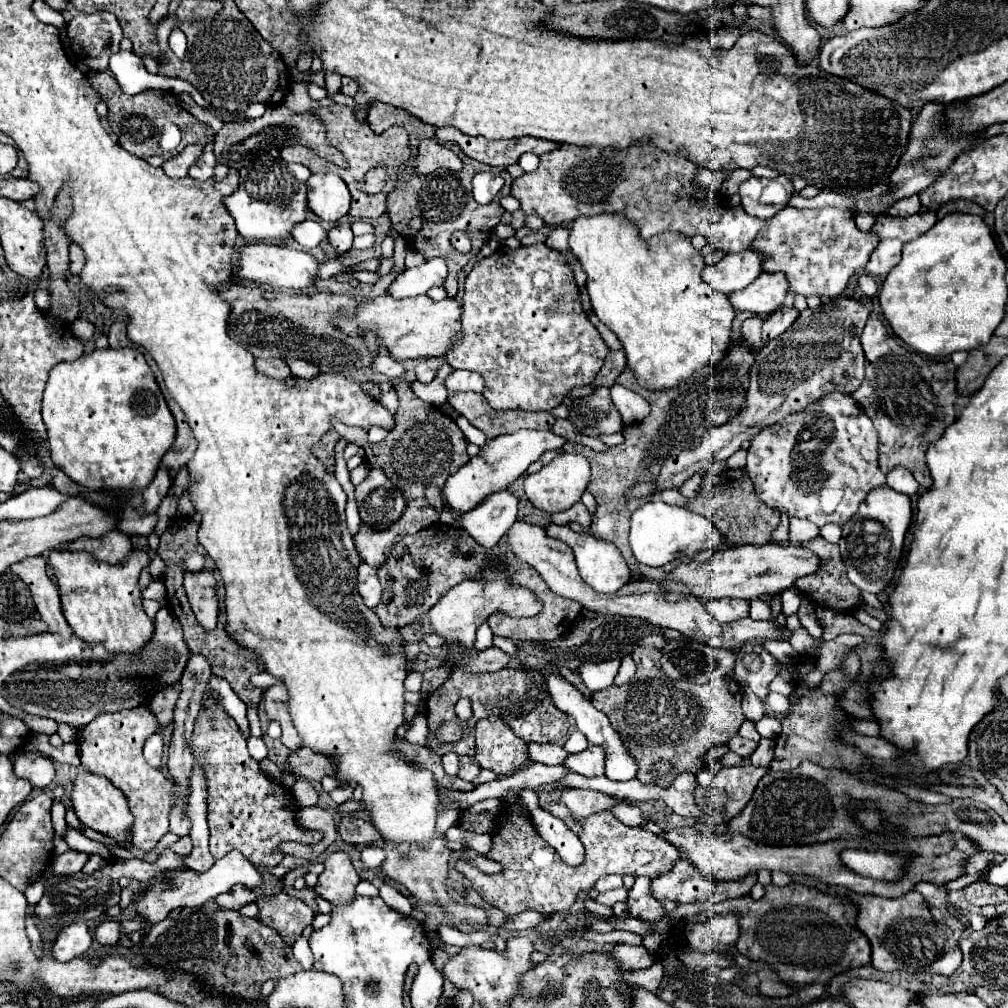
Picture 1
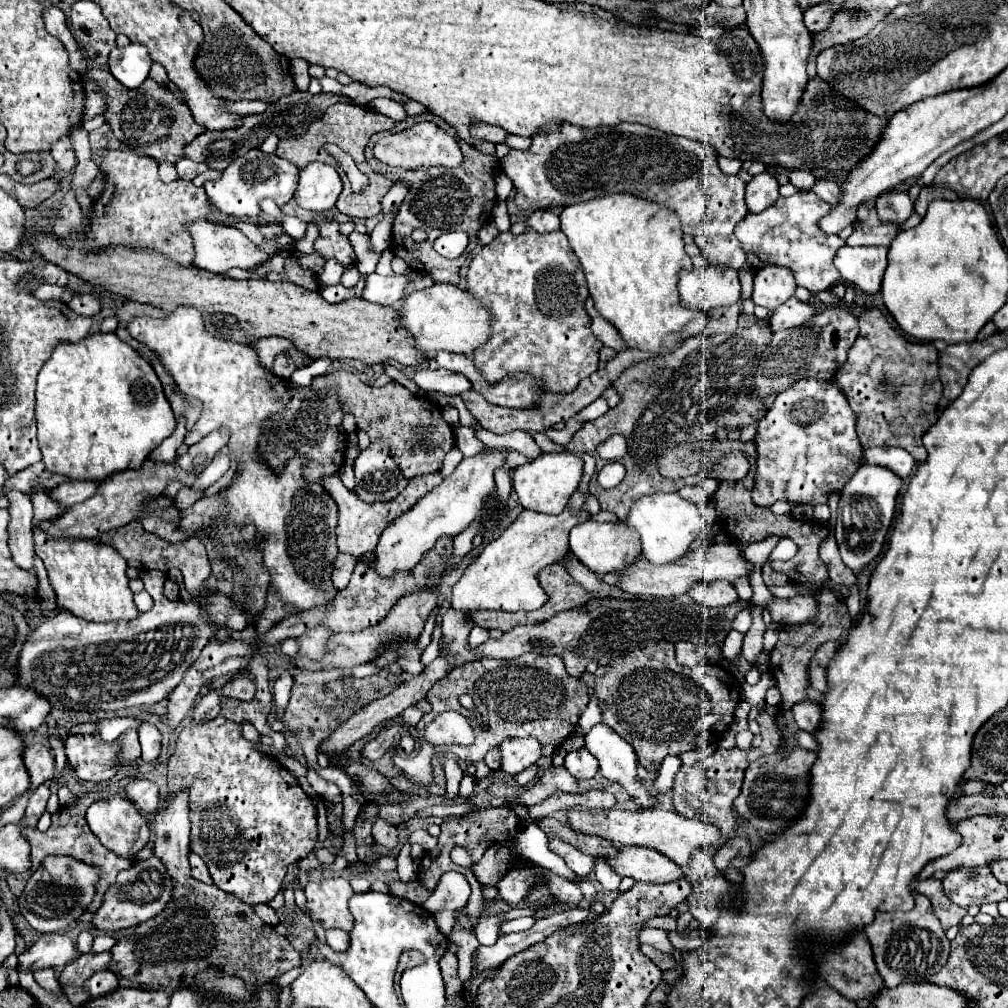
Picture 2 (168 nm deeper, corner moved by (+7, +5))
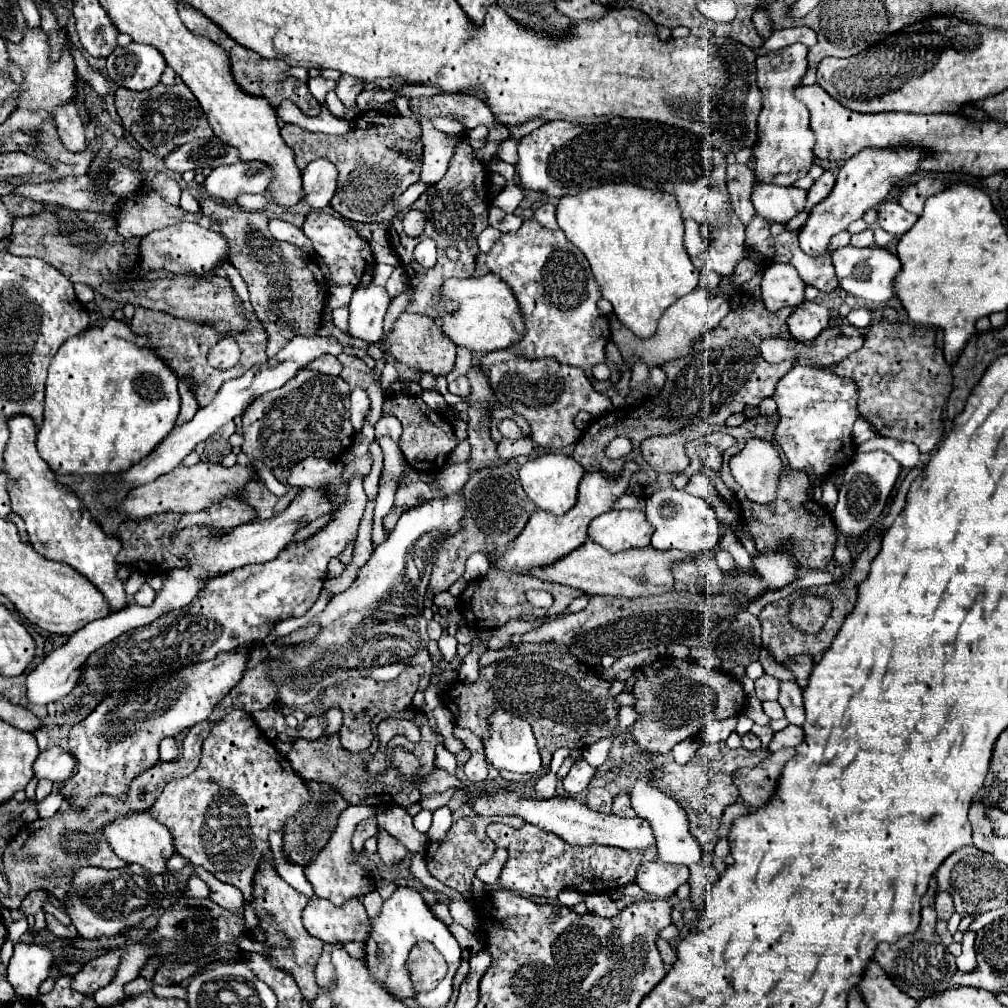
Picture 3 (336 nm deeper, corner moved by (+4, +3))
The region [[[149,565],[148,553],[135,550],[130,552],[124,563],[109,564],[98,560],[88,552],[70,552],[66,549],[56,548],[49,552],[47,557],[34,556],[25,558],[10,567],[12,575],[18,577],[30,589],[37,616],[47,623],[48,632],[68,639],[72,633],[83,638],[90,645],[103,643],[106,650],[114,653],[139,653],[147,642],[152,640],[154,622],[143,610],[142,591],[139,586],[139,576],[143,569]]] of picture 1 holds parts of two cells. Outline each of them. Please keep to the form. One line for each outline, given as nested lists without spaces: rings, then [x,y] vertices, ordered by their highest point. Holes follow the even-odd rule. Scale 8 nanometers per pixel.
[[[56,548],[46,557],[49,575],[58,586],[61,607],[72,633],[90,645],[103,643],[114,653],[139,653],[152,640],[154,622],[143,610],[139,576],[149,565],[148,553],[130,552],[124,563],[109,564],[88,552]]]
[[[42,556],[25,558],[9,569],[30,589],[37,616],[47,623],[48,632],[68,639],[72,630],[62,612],[60,593],[53,577],[49,575],[47,559]]]

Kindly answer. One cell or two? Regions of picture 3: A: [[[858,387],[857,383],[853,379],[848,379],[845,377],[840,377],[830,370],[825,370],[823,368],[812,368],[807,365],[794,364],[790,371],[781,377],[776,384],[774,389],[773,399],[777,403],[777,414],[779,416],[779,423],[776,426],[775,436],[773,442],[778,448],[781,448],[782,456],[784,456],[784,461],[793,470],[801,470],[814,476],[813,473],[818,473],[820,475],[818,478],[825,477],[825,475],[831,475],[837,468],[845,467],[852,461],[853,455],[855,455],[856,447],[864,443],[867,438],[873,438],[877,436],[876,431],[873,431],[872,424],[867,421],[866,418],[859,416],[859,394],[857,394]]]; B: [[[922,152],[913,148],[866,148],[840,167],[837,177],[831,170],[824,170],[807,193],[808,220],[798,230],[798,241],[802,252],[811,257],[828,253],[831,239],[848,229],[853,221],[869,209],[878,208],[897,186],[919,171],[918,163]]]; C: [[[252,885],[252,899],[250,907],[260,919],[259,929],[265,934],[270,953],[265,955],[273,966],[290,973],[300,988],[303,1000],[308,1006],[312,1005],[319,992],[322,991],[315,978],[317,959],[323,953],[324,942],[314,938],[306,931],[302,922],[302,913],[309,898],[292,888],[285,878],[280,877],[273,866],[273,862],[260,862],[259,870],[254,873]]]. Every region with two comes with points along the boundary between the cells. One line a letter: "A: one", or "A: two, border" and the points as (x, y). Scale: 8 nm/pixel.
A: two, border (859, 416), (851, 428), (852, 442), (856, 446)
B: two, border (835, 177), (833, 187), (828, 194), (808, 209)
C: one

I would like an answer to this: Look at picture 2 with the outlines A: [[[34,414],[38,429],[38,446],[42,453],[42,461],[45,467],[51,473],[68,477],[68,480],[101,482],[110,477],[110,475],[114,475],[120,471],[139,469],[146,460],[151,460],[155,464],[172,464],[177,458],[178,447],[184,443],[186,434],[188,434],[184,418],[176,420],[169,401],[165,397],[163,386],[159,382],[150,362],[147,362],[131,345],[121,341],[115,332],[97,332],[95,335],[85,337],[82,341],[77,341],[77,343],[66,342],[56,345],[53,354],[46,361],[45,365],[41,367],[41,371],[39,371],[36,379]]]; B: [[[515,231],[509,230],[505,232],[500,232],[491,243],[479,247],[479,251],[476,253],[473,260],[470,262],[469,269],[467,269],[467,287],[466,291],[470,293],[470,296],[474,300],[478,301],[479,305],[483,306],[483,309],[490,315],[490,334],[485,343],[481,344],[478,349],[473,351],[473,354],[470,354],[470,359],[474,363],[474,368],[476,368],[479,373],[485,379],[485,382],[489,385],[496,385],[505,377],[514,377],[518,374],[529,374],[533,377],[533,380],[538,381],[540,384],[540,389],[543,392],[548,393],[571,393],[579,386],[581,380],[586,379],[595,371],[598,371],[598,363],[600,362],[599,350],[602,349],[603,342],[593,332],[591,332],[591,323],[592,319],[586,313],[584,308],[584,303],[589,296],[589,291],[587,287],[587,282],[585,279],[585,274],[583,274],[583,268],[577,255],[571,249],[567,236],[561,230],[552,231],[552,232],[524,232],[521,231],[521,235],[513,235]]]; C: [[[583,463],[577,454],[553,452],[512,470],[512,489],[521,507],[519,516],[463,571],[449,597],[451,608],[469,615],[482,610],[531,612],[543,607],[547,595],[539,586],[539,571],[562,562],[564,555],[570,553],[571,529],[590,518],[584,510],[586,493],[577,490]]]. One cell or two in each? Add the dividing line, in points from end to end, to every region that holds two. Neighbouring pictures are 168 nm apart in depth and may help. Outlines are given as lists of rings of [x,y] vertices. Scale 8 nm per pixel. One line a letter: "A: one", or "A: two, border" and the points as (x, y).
A: two, border (177, 421), (173, 430), (147, 456), (148, 459)
B: one
C: two, border (577, 491), (556, 514), (547, 514), (527, 508), (521, 509)

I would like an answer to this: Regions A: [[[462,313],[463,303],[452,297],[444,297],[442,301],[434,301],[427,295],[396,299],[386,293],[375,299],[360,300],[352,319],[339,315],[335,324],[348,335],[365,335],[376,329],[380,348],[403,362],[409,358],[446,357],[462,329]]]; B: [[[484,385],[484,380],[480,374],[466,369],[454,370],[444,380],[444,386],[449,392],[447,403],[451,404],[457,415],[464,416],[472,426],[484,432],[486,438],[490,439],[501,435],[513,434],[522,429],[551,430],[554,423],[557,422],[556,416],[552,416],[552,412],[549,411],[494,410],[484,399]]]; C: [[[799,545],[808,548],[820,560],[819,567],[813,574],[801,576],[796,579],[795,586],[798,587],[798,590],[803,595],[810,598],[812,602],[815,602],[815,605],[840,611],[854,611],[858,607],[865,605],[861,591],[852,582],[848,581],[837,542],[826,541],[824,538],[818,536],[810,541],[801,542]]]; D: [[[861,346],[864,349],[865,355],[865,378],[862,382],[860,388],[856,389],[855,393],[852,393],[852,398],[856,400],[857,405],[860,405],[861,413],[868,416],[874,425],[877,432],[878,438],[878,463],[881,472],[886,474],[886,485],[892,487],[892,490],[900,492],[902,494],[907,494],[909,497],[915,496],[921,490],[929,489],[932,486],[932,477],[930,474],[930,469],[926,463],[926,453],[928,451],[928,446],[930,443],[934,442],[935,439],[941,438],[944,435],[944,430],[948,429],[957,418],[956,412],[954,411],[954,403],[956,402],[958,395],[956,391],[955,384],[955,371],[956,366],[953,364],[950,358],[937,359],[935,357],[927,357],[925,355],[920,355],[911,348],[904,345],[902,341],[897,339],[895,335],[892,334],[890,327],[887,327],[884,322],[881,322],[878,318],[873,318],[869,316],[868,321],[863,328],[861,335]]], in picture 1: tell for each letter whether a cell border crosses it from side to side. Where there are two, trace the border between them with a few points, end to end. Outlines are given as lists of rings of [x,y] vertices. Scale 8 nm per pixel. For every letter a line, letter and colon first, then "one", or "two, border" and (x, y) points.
A: one
B: two, border (482, 393), (469, 390), (449, 395)
C: one
D: two, border (887, 474), (895, 465), (904, 465), (913, 475), (920, 490)

